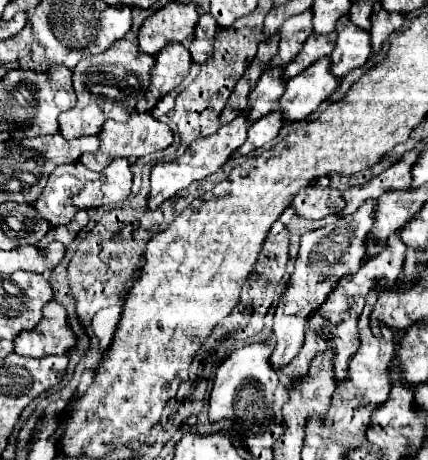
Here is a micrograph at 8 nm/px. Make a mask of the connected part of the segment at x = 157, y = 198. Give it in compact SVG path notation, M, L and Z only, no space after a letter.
M246 111L242 115L238 115L234 121L230 121L228 125L222 125L214 135L208 135L208 137L200 137L196 139L188 149L186 153L176 159L176 161L170 161L170 163L162 163L162 165L154 165L152 167L152 175L150 175L150 183L152 183L152 193L150 193L150 199L154 199L154 209L164 203L166 199L174 197L176 193L180 193L182 189L186 189L192 181L200 181L212 173L216 173L228 159L230 155L242 147L242 143L246 141L248 137L248 127L246 125Z

